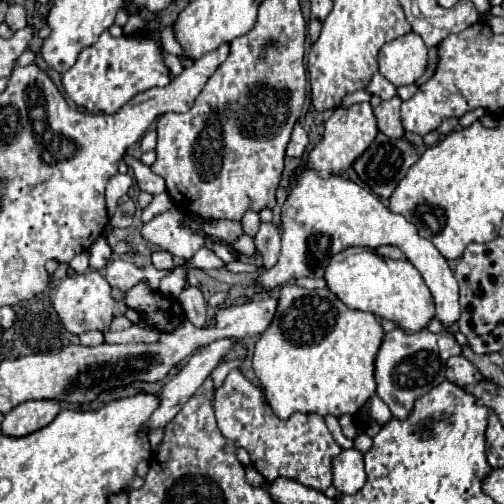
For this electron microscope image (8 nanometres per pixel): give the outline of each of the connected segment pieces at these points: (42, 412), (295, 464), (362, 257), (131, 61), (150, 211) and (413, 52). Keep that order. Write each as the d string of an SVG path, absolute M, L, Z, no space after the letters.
M53 400L23 402L5 414L1 432L11 438L29 436L49 426L57 414L59 414L59 402L53 402Z
M231 370L223 386L215 392L215 402L213 402L221 434L233 440L237 448L245 448L249 452L251 464L259 470L259 474L263 474L267 482L273 482L277 478L291 478L307 488L325 492L331 486L331 458L341 452L331 432L327 430L325 420L319 414L293 414L289 420L281 420L271 412L271 408L263 402L261 396L263 396L261 390L253 386L239 370Z
M347 248L333 256L325 280L329 290L351 310L371 312L379 318L395 322L403 332L419 332L429 326L435 316L431 292L409 260L391 260L369 248Z
M107 30L99 36L99 40L93 46L85 48L79 54L75 66L61 76L63 88L69 94L69 98L77 106L93 114L115 114L135 94L155 86L167 86L169 80L169 70L163 64L161 50L151 38L143 38L139 34L113 38Z
M163 192L163 194L157 194L157 196L153 196L151 204L143 210L141 220L143 220L143 222L149 222L149 220L153 220L155 216L163 214L163 212L169 210L169 208L171 208L171 198L169 198L165 192Z
M409 32L383 46L379 72L395 86L413 84L427 68L427 46L419 34Z

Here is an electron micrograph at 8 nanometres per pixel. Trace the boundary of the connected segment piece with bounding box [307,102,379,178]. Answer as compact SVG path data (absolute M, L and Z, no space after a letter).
M369 102L353 104L349 108L343 108L343 106L335 108L333 116L325 124L325 134L323 134L321 142L309 154L307 168L313 168L323 178L345 172L369 148L369 144L375 140L377 132L379 130L377 130L377 122L373 116L373 106Z

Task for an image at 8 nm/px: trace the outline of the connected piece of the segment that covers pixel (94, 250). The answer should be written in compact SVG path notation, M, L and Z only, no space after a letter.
M103 236L91 246L89 254L91 254L91 258L89 258L89 268L93 268L93 270L103 270L105 264L107 264L107 262L111 260L111 256L113 256L113 252L111 252L111 248L109 248L109 244L107 244L107 240L105 240Z

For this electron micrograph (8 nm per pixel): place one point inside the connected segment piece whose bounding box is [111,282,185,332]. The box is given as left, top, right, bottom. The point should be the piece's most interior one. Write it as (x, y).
(161, 312)

